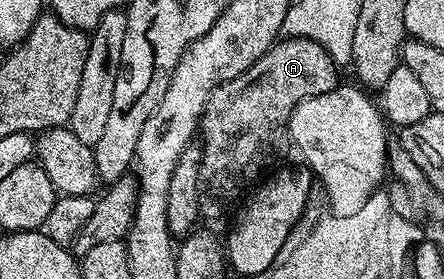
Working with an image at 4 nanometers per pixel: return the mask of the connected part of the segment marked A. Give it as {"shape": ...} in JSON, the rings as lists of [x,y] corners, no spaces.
{"shape":[[[302,36],[281,38],[265,51],[263,58],[256,60],[246,72],[239,74],[239,78],[231,78],[214,90],[205,107],[205,113],[201,115],[199,129],[199,144],[200,140],[202,144],[201,182],[205,195],[201,201],[201,215],[206,221],[215,219],[224,204],[233,204],[237,199],[240,201],[274,167],[273,159],[277,156],[277,147],[286,143],[289,119],[295,106],[307,98],[327,94],[337,87],[337,71],[337,61],[329,57],[329,51],[319,46],[319,42]]]}

